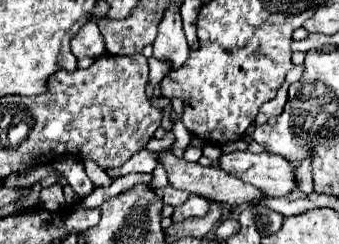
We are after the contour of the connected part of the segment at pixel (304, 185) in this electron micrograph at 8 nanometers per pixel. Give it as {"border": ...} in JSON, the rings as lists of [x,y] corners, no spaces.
{"border":[[[310,153],[308,157],[301,162],[295,173],[298,181],[297,188],[306,195],[310,195],[310,193],[314,191],[311,171],[311,159],[313,155],[314,153]]]}

